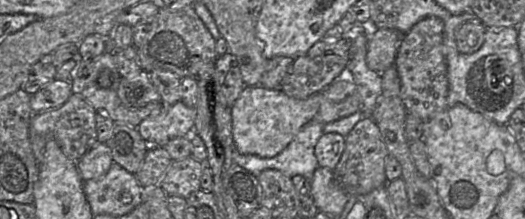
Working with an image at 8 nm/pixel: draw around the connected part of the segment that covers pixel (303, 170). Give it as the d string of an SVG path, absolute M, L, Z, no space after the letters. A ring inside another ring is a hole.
M311 120L300 129L285 149L271 158L241 154L235 149L233 151L234 163L256 177L263 170L277 169L290 178L301 175L311 180L314 171L319 167L315 147L319 138L324 134L324 125L319 121Z

